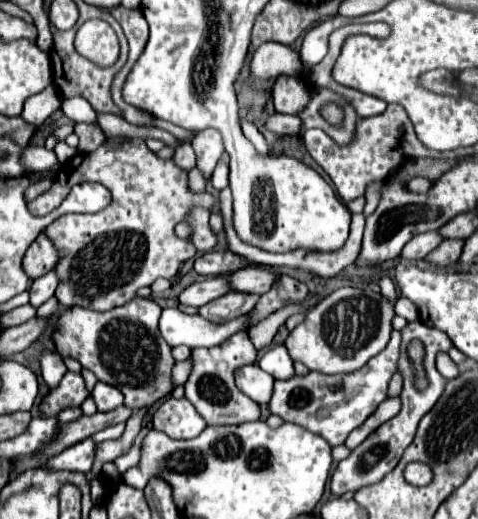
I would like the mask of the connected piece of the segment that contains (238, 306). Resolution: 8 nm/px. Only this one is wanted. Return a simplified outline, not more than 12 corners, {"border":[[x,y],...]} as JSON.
{"border":[[229,291],[199,307],[211,323],[249,313],[259,295]]}

